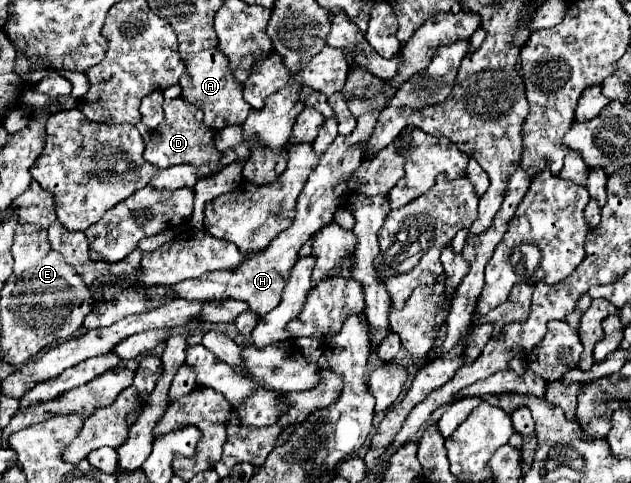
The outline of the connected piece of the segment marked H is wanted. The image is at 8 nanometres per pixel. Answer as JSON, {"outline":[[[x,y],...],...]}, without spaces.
{"outline":[[[368,112],[368,116],[360,116],[360,120],[350,136],[338,136],[328,146],[328,150],[320,158],[318,168],[310,174],[304,190],[298,196],[298,206],[296,206],[298,210],[296,210],[296,218],[294,218],[292,226],[288,230],[280,232],[270,242],[270,246],[264,252],[260,252],[260,256],[248,258],[244,264],[240,264],[240,268],[234,268],[234,270],[220,270],[220,272],[212,272],[208,276],[200,276],[194,280],[182,280],[180,284],[174,284],[176,298],[182,298],[182,300],[224,300],[224,298],[244,300],[244,302],[248,302],[252,312],[256,312],[258,316],[264,316],[272,308],[276,308],[276,304],[280,304],[280,300],[282,300],[284,284],[290,276],[292,264],[296,264],[296,260],[298,260],[300,246],[316,230],[320,230],[324,224],[328,224],[332,220],[334,212],[342,206],[342,200],[344,200],[346,188],[348,188],[348,180],[352,178],[352,172],[356,172],[356,168],[360,166],[360,162],[364,158],[362,144],[368,142],[368,136],[372,134],[372,130],[376,126],[378,116],[380,116],[380,112]]]}

